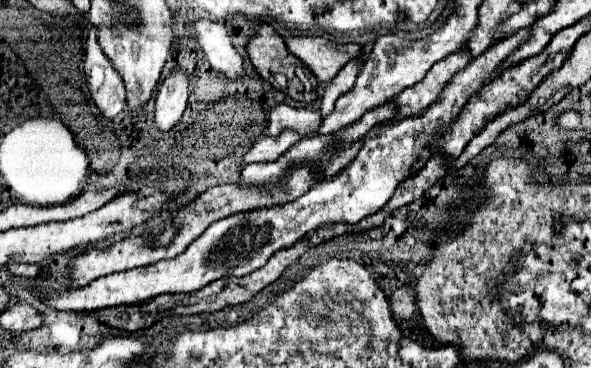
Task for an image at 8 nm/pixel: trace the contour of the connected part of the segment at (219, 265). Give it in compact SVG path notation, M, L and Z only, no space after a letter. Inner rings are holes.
M523 28L515 32L511 38L497 42L479 58L475 58L469 64L469 68L459 72L459 76L455 76L455 80L451 80L451 84L443 88L439 104L431 104L431 108L427 108L427 112L419 116L421 120L417 116L411 116L411 120L399 120L399 124L383 128L379 136L367 134L367 140L363 140L359 156L355 156L355 160L351 160L351 164L347 164L347 168L343 168L343 172L339 172L335 180L319 182L315 188L311 188L311 192L307 192L307 196L301 196L299 200L289 204L257 208L251 212L237 212L235 216L217 220L197 240L193 240L193 244L183 254L171 260L159 260L143 268L113 272L109 276L93 280L83 288L61 292L57 296L41 296L39 300L53 310L97 311L119 304L139 304L159 294L197 292L219 278L247 276L259 270L277 250L291 248L299 238L317 230L319 226L331 222L357 224L359 220L381 210L387 204L397 184L403 182L403 178L407 178L407 174L411 172L413 164L419 158L419 152L425 146L437 150L437 130L449 126L457 118L467 100L483 88L489 76L497 72L497 66L527 38L527 34L529 30Z

